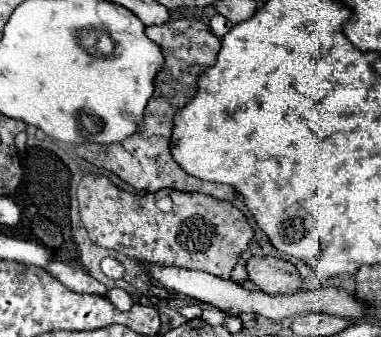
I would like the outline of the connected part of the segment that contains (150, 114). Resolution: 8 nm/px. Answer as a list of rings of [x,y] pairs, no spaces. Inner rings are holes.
[[[178,19],[178,21],[168,21],[164,25],[146,27],[146,35],[162,47],[166,65],[164,65],[162,73],[158,73],[158,77],[156,77],[156,91],[154,91],[154,97],[148,101],[148,107],[144,113],[144,123],[132,137],[128,137],[122,143],[114,143],[114,145],[84,143],[74,149],[76,155],[94,163],[96,167],[104,167],[104,169],[116,173],[120,179],[124,179],[126,183],[130,183],[136,189],[156,193],[164,187],[170,187],[170,189],[178,189],[178,191],[206,193],[206,195],[212,195],[222,201],[234,201],[238,193],[230,185],[210,183],[210,181],[202,181],[198,177],[188,175],[186,171],[182,171],[180,165],[176,165],[176,161],[172,159],[172,153],[170,153],[172,119],[196,95],[200,75],[206,73],[206,69],[210,69],[216,61],[216,55],[220,51],[220,39],[204,23],[190,21],[190,19]]]

